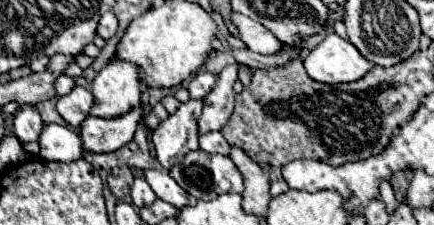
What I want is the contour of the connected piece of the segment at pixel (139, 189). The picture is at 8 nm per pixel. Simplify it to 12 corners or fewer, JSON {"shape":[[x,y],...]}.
{"shape":[[137,178],[131,188],[135,206],[155,202],[155,192],[143,178]]}

